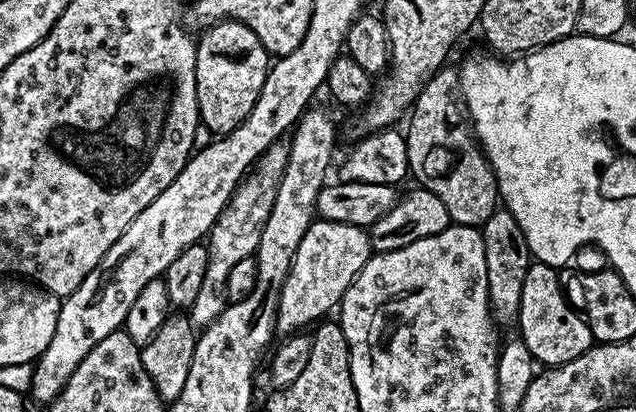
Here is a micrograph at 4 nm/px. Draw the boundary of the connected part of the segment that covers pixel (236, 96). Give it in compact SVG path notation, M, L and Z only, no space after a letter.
M221 20L210 25L207 32L197 40L195 53L197 54L197 102L199 103L199 119L209 126L215 134L232 132L253 110L253 102L257 102L257 94L261 94L261 86L265 86L265 78L269 67L269 54L265 46L261 46L261 38L236 20Z

